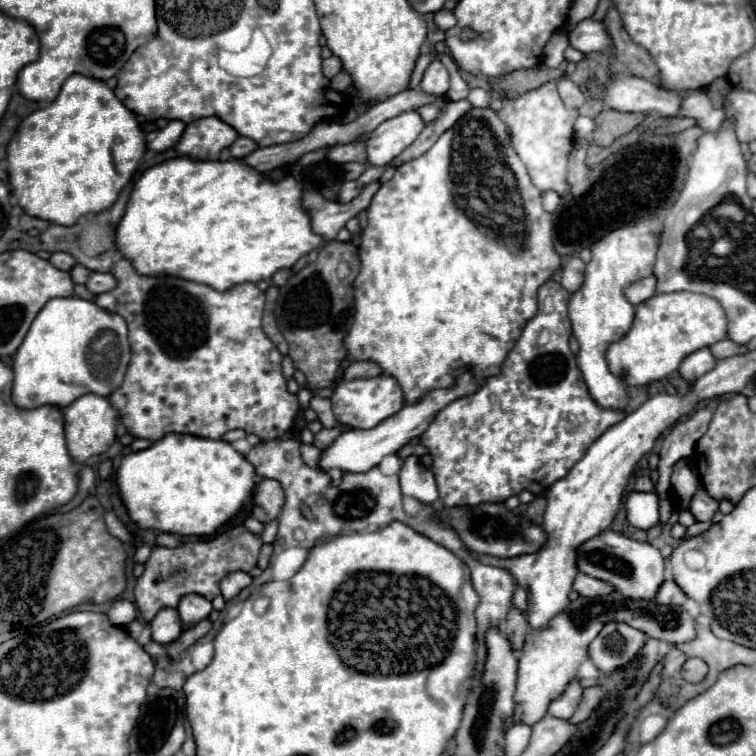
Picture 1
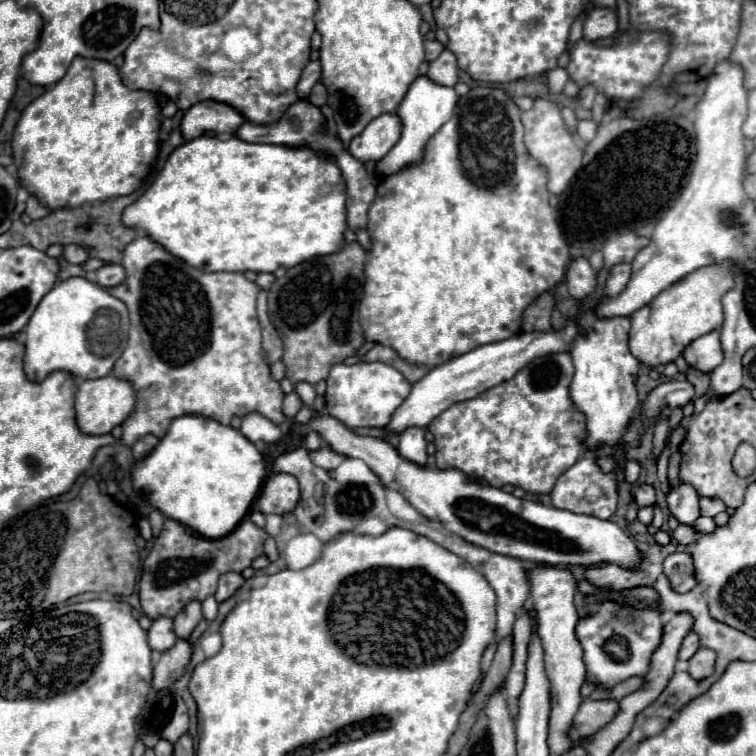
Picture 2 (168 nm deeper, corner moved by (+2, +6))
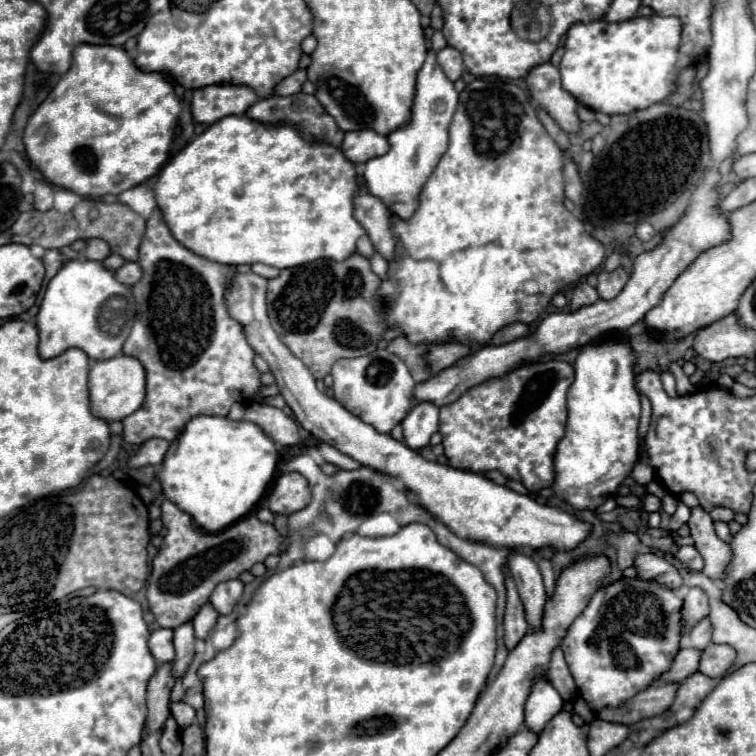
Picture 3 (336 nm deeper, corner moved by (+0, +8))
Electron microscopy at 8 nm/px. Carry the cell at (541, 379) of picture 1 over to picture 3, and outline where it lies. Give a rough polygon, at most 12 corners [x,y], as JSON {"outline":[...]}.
{"outline":[[535,362],[441,408],[445,456],[529,492],[553,484],[567,362]]}

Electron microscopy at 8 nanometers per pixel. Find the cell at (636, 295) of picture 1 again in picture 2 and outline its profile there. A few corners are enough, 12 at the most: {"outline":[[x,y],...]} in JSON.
{"outline":[[631,264],[613,266],[605,294],[621,294],[631,278]]}

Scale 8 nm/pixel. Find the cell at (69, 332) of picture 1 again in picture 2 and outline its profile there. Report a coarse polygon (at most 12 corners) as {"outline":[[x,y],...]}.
{"outline":[[87,278],[43,296],[23,370],[107,376],[127,346],[121,300]]}

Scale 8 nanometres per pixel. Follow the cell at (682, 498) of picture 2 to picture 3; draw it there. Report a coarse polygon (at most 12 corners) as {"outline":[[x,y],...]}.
{"outline":[[701,506],[687,524],[705,560],[703,574],[727,576],[733,556],[729,542],[717,538],[713,520]]}

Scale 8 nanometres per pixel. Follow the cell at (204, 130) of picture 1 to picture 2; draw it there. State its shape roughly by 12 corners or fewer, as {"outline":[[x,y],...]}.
{"outline":[[199,102],[181,120],[193,140],[233,134],[245,118],[227,104]]}

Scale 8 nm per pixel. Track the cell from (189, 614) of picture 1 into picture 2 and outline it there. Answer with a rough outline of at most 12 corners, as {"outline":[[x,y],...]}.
{"outline":[[193,600],[177,614],[175,634],[187,638],[203,618],[201,602]]}

